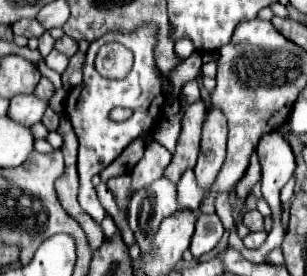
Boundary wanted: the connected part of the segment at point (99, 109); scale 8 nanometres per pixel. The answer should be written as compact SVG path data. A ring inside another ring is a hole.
M142 24L134 32L106 32L98 40L94 40L86 52L84 60L84 78L78 88L72 88L66 96L66 118L70 120L80 148L78 148L78 176L80 176L80 192L78 202L84 212L88 212L96 222L102 222L106 210L96 198L96 190L92 186L92 176L100 174L132 140L136 140L140 134L148 134L156 128L156 122L160 118L162 106L166 102L164 90L162 90L162 74L154 60L154 48L158 42L158 26L156 24ZM108 42L120 42L126 48L134 52L134 66L130 74L124 80L108 80L102 78L94 68L94 56L100 46ZM116 106L128 106L134 110L132 118L126 122L114 122L110 120L110 110Z

